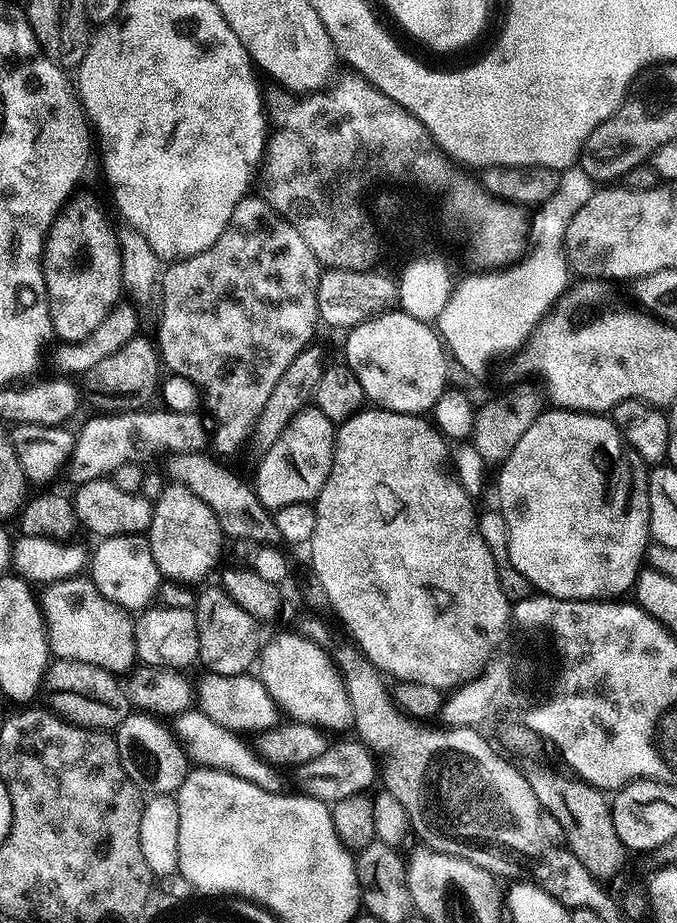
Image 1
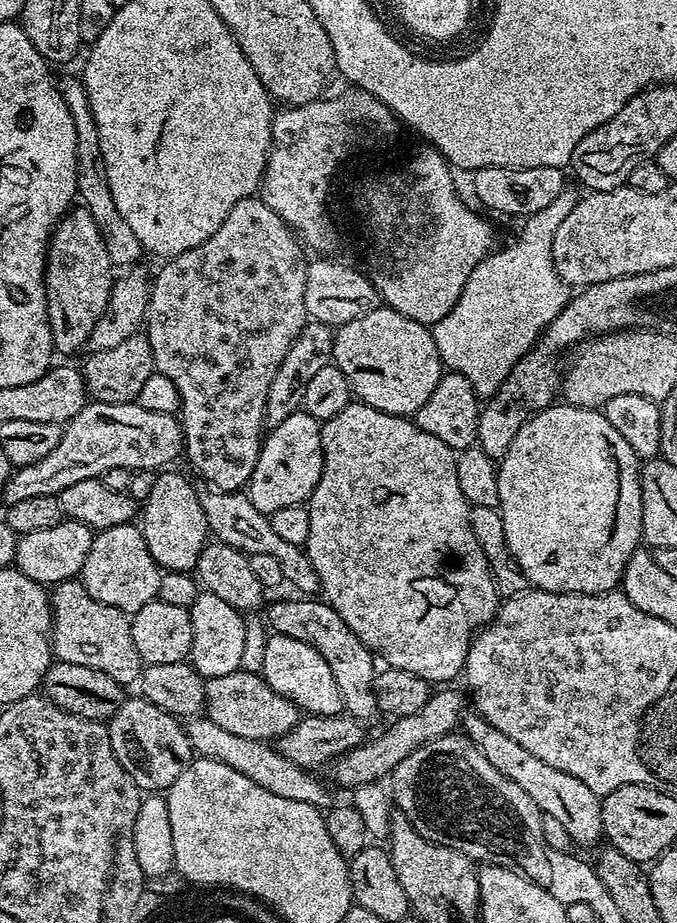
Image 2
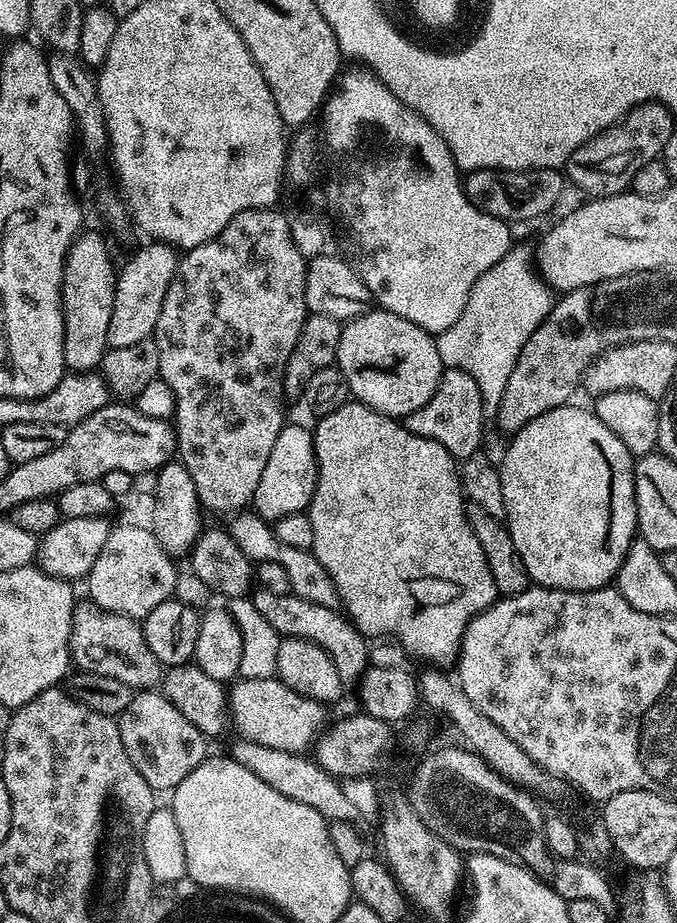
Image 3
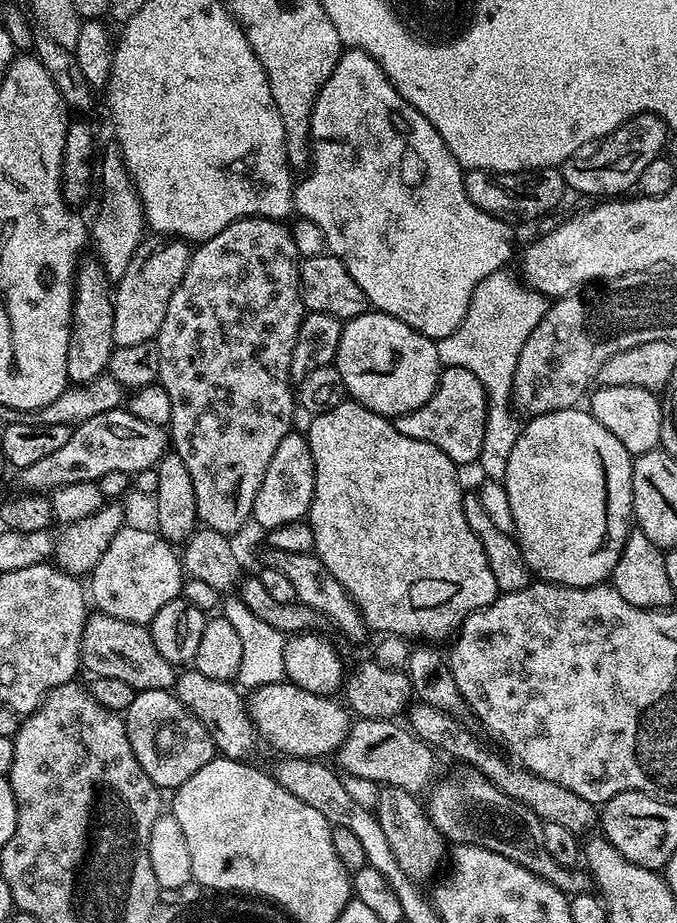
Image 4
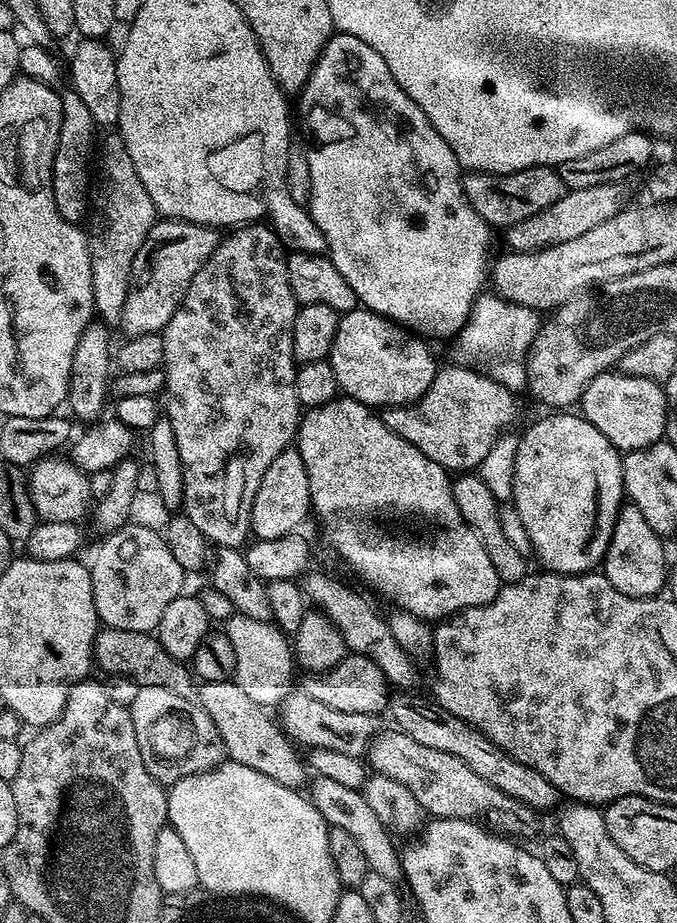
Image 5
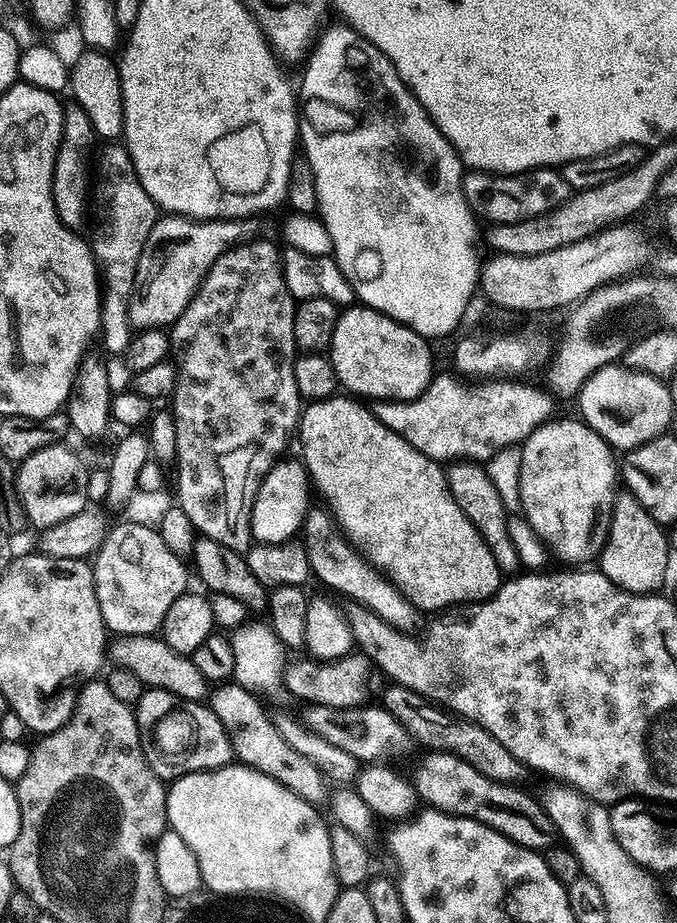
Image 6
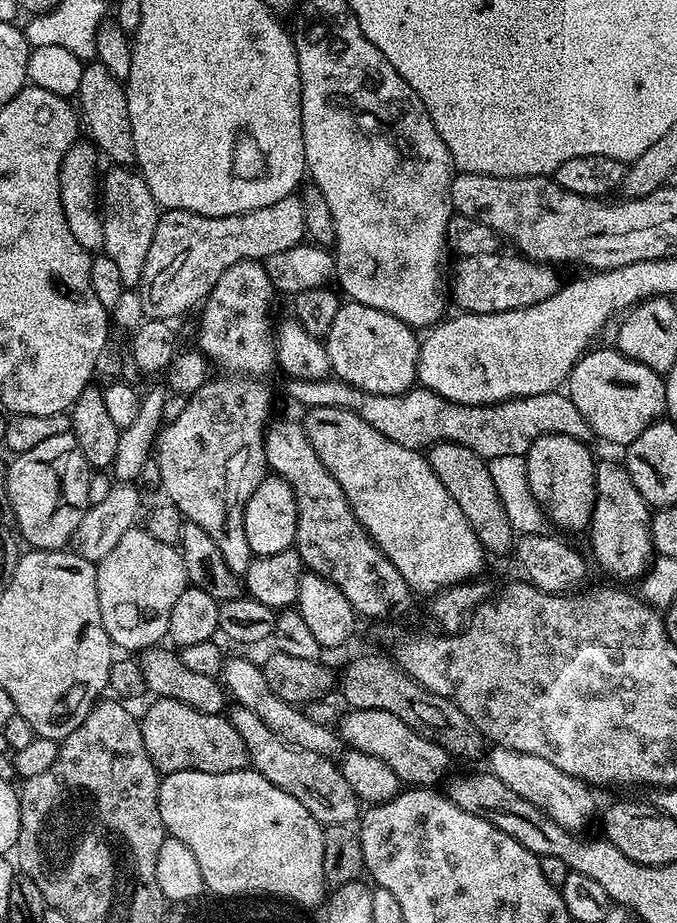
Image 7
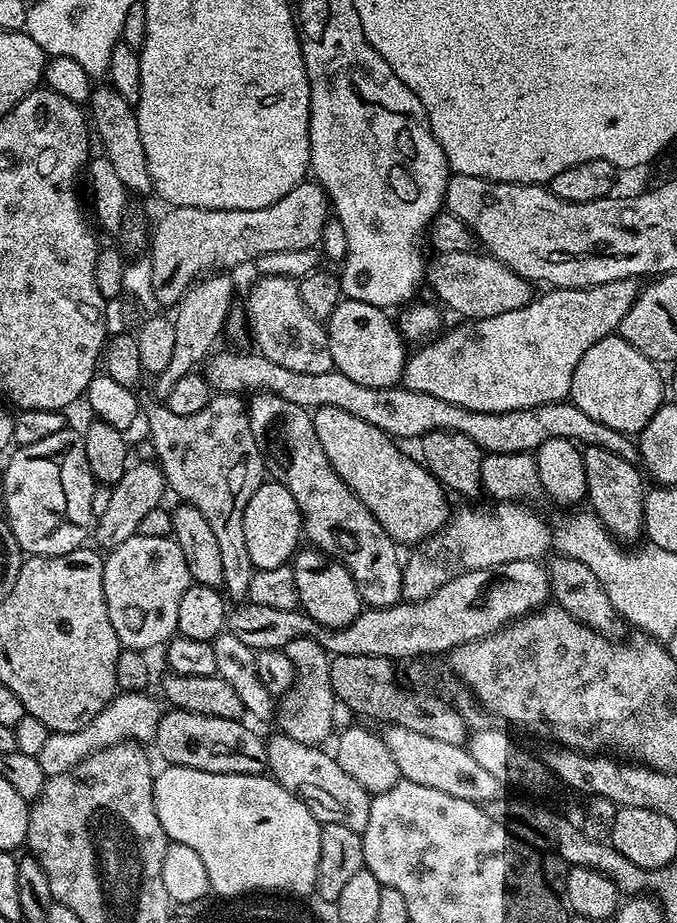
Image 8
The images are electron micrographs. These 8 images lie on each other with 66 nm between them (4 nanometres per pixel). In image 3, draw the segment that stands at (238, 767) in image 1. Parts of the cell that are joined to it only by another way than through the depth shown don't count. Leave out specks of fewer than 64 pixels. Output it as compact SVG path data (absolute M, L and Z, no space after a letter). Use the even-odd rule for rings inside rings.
M236 738L230 751L230 759L246 766L250 774L262 778L266 786L278 790L286 798L294 802L302 802L302 806L310 806L310 810L318 810L325 820L331 822L334 820L357 819L356 811L350 798L346 798L346 790L343 783L337 777L332 776L322 766L318 766L315 759L298 752L287 752L286 750L274 750L271 746L258 746L258 742L250 742L243 738Z

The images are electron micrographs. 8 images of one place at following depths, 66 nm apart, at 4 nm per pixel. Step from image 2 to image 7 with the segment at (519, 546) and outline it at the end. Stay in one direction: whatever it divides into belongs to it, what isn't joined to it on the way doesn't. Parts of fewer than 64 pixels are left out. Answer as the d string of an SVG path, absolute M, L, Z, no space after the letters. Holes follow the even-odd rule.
M562 434L543 436L530 446L524 456L526 474L534 498L544 510L544 515L560 528L580 532L592 523L592 511L596 501L596 466L589 445Z

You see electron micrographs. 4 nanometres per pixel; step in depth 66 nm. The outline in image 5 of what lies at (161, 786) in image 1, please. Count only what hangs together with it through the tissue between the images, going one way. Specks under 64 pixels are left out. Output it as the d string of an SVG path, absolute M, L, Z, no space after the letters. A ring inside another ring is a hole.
M166 686L140 687L130 711L142 762L146 762L146 770L150 770L159 784L171 786L182 778L208 772L225 763L222 734L218 734L218 726L210 722L210 714L195 699L179 696L166 690Z

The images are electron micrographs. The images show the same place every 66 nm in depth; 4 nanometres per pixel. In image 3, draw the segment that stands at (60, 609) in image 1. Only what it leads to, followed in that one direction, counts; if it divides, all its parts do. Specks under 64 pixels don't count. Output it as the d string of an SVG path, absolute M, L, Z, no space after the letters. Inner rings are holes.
M87 598L81 600L81 604L79 601L72 609L72 629L68 643L71 663L82 672L102 674L106 678L118 678L118 682L126 682L126 686L130 686L133 690L155 689L162 680L162 666L158 658L154 658L150 646L146 646L141 621L131 620L129 616L122 614L114 614L110 610L102 610L102 606L98 606L93 600Z

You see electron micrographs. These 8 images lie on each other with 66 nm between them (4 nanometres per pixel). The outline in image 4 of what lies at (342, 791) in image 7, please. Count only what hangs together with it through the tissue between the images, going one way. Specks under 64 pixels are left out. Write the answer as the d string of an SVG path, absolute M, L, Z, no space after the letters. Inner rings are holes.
M184 670L176 677L174 691L182 706L186 706L186 710L190 710L190 714L194 714L198 722L202 722L212 731L213 740L227 759L249 759L248 752L255 750L256 740L258 744L258 733L248 719L245 697L235 683L206 678L206 674L195 670Z

